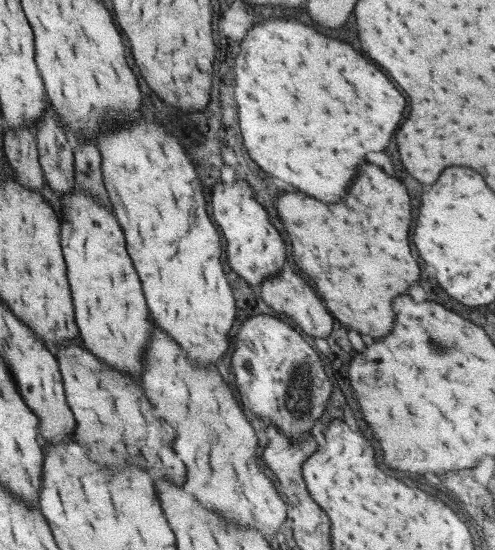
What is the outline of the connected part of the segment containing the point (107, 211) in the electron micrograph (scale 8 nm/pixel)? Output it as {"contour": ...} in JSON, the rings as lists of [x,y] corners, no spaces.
{"contour":[[[77,185],[60,200],[63,208],[60,242],[79,336],[104,364],[128,377],[140,378],[152,322],[148,320],[150,310],[128,254],[123,230],[112,209]]]}

